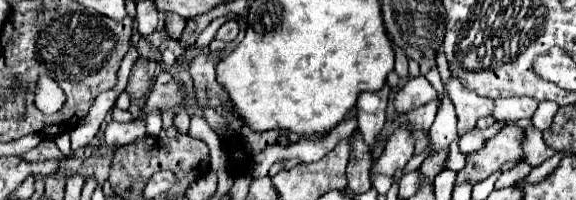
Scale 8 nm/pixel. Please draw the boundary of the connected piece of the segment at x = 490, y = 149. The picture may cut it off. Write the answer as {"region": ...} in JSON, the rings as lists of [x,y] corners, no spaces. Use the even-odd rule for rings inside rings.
{"region":[[[508,124],[496,136],[492,136],[478,152],[466,156],[466,166],[456,174],[456,184],[476,184],[490,174],[498,172],[506,162],[522,160],[522,140],[524,130],[520,126]]]}

